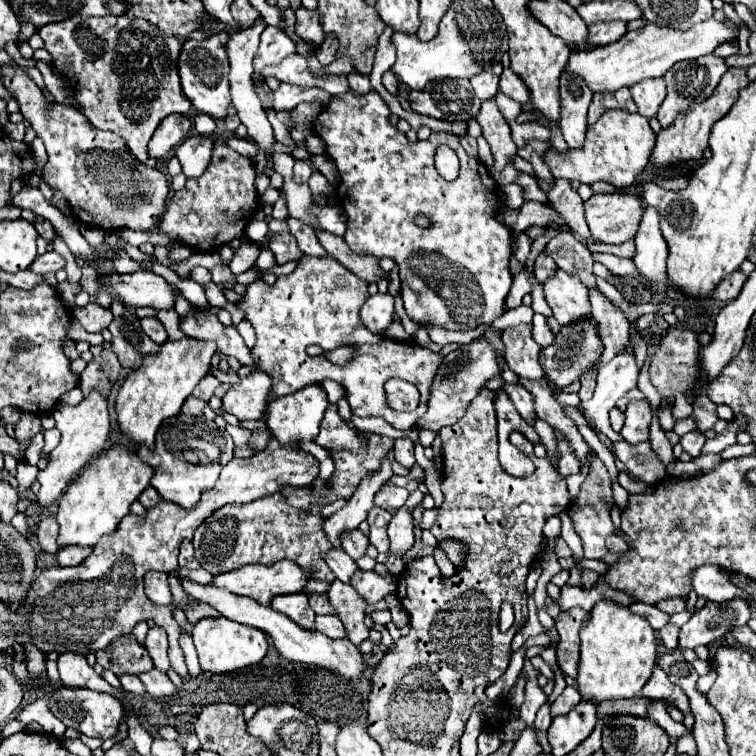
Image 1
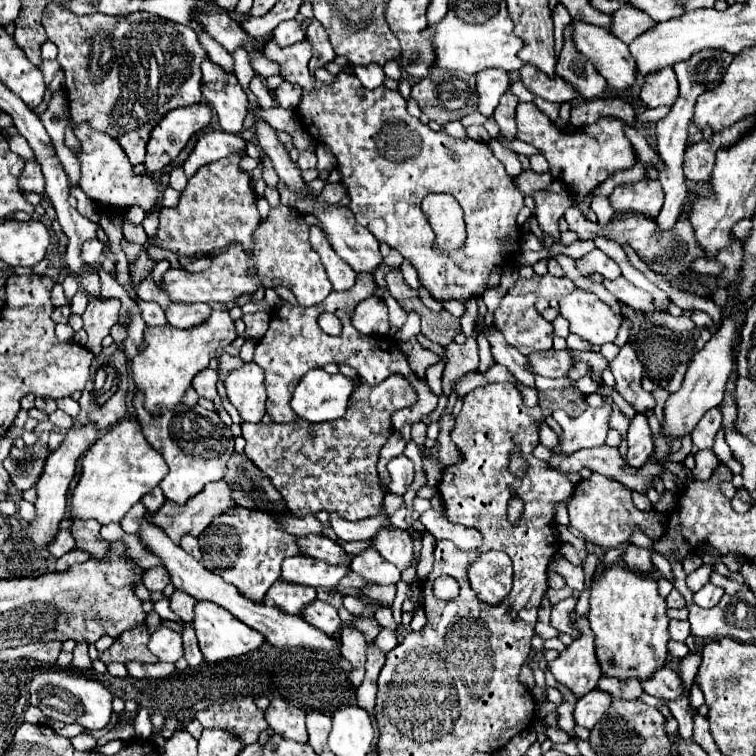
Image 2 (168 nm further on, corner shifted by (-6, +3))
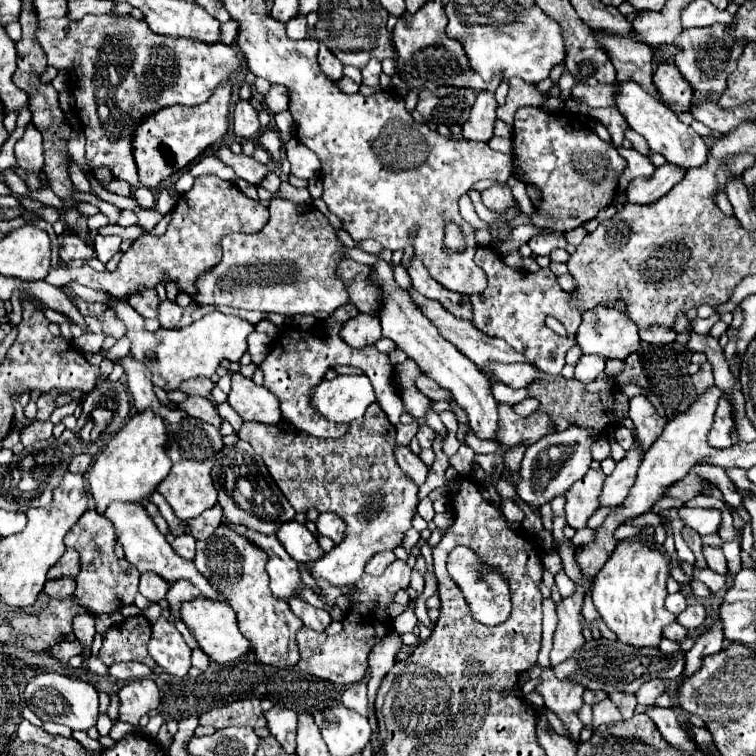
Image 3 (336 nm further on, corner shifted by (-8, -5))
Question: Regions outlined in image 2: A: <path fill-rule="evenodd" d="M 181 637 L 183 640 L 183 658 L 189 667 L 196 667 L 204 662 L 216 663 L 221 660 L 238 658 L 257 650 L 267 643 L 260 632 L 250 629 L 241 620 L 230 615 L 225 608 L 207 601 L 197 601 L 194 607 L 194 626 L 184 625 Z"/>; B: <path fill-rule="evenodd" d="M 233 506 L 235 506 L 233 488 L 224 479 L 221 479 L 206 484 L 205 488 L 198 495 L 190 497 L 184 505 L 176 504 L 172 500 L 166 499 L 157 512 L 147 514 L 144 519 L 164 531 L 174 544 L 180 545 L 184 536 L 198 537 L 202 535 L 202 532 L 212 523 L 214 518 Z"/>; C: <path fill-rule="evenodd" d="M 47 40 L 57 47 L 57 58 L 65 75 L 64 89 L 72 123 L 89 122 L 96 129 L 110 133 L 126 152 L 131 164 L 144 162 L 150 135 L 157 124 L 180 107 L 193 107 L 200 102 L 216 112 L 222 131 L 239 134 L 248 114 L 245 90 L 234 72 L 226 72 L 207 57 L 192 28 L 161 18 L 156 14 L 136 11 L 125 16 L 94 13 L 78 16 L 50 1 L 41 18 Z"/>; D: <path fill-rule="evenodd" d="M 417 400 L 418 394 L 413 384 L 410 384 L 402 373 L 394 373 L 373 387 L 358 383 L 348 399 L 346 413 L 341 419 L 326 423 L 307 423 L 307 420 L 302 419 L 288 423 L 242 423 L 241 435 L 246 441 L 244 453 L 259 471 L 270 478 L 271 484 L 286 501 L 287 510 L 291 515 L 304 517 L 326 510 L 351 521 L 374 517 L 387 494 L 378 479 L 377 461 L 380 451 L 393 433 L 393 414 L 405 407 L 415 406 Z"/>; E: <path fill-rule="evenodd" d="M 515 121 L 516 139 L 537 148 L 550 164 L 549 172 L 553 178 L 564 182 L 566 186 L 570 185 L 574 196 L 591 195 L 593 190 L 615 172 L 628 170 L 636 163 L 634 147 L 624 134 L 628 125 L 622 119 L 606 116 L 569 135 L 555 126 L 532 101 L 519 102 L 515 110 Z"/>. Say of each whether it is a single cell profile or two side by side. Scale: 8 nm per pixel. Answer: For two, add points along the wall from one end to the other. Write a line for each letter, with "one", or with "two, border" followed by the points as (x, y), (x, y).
A: two, border (193, 627), (199, 649), (205, 661)
B: one
C: two, border (206, 57), (200, 63), (200, 90), (203, 101)
D: one
E: one

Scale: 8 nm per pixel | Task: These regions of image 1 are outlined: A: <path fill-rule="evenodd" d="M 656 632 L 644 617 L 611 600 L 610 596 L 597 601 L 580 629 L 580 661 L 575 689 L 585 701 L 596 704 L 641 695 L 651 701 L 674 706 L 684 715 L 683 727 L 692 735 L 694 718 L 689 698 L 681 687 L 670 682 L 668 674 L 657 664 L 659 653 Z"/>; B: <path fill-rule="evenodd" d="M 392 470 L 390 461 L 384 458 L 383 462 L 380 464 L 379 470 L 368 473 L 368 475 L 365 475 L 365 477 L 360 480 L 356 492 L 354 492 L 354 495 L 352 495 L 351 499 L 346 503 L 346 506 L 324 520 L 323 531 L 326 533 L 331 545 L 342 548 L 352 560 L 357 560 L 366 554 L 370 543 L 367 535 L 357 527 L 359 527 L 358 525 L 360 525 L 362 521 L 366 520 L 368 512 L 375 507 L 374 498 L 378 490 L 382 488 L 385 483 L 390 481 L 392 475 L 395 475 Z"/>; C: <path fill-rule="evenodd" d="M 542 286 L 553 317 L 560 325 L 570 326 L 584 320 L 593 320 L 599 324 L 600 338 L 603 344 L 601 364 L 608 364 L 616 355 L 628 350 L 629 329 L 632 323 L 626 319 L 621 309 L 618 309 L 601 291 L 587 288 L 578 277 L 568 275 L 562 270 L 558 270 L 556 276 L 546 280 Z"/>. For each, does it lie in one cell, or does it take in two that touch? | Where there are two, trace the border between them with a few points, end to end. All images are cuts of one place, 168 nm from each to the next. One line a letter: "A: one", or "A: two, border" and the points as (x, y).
A: two, border (656, 663), (648, 679), (640, 694)
B: two, border (356, 528), (346, 529), (341, 534), (338, 539), (341, 547)
C: two, border (589, 289), (588, 302), (591, 305), (590, 310), (593, 319)

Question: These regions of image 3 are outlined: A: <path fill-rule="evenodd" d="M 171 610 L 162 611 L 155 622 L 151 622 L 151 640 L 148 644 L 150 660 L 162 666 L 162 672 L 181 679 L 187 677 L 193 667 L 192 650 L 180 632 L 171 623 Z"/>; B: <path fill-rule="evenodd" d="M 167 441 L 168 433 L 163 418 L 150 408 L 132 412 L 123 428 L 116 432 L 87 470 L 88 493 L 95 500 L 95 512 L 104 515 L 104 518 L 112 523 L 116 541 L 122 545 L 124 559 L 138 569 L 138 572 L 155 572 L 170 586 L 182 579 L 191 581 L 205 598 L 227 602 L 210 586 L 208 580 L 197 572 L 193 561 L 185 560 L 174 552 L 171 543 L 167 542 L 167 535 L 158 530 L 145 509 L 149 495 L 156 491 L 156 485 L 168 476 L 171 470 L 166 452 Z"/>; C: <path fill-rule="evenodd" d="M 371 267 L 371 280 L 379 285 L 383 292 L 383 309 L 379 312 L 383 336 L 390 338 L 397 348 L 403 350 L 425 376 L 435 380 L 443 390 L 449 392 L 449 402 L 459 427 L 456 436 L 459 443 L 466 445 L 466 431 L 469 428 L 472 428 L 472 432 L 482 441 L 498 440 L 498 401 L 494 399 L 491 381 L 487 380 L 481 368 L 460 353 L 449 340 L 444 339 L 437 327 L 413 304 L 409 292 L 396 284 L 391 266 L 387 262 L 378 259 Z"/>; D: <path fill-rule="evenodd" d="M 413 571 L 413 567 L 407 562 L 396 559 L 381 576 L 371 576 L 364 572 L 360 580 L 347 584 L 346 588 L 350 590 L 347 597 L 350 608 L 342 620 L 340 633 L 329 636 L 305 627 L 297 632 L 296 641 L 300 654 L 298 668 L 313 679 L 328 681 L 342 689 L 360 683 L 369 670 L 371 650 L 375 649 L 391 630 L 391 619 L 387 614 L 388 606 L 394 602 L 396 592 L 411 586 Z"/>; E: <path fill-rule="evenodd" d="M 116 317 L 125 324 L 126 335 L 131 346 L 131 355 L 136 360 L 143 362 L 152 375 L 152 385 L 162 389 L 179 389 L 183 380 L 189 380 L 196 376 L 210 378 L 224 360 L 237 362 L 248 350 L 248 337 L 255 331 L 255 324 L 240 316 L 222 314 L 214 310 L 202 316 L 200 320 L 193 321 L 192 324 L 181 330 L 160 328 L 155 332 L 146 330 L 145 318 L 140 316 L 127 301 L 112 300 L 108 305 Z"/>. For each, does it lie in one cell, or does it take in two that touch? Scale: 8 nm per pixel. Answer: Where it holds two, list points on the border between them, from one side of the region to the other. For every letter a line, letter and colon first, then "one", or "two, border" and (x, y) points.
A: one
B: two, border (145, 504), (139, 501), (115, 500), (104, 510), (104, 514)
C: two, border (451, 399), (464, 410), (470, 427)
D: one
E: one

